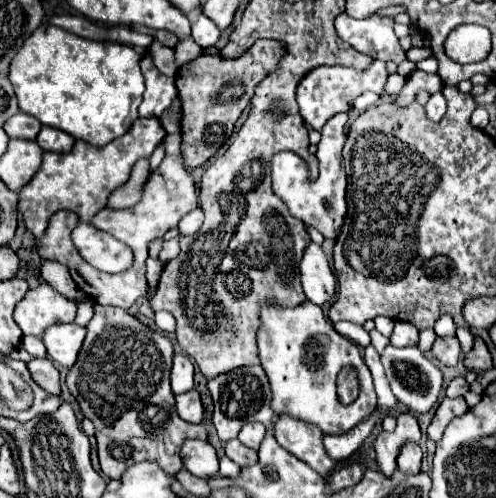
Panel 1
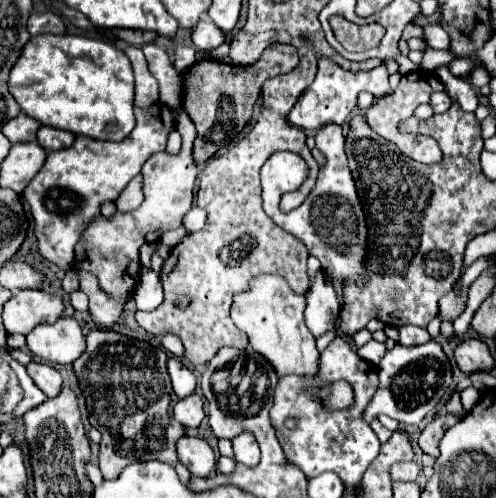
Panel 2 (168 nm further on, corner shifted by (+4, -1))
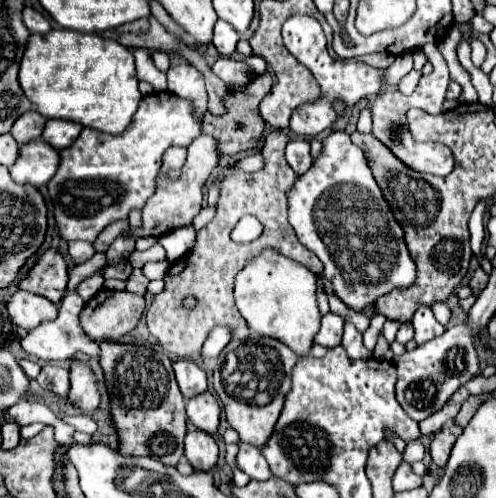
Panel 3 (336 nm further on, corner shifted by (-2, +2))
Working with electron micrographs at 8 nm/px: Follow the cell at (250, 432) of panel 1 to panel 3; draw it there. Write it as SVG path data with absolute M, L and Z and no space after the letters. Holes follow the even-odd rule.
M240 443L240 451L236 455L236 463L238 467L250 475L250 479L258 479L258 481L264 481L268 479L272 473L266 465L266 459L262 457L262 451L260 447L256 445L246 445L246 443Z

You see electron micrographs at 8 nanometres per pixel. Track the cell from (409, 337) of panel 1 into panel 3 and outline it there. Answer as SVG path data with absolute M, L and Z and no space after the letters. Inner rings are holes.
M420 307L412 319L414 325L414 341L420 345L424 341L430 341L438 335L442 335L446 329L434 319L430 307Z

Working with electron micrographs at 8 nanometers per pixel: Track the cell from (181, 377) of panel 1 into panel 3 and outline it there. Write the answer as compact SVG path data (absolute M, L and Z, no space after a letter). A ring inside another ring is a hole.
M176 359L172 363L174 373L176 373L176 381L180 385L180 391L186 399L192 399L200 393L206 391L208 381L206 381L206 373L190 359Z

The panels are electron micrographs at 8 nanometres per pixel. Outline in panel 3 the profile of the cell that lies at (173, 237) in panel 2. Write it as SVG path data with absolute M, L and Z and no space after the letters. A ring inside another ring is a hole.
M216 206L203 208L200 213L194 218L192 224L196 231L201 230L205 227L209 222L212 221L216 212Z

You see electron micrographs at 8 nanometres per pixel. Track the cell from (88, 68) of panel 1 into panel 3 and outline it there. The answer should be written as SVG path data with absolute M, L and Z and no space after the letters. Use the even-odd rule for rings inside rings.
M66 29L30 35L20 61L20 85L38 113L48 117L42 139L54 149L72 145L78 139L82 125L112 135L122 133L130 125L138 101L142 99L134 55L128 47L94 33L88 35Z

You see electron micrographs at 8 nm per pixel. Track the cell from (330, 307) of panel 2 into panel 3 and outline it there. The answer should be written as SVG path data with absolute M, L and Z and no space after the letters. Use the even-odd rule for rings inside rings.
M332 311L322 315L320 331L316 335L316 343L326 345L326 347L336 347L342 341L342 329L344 329L344 319Z

